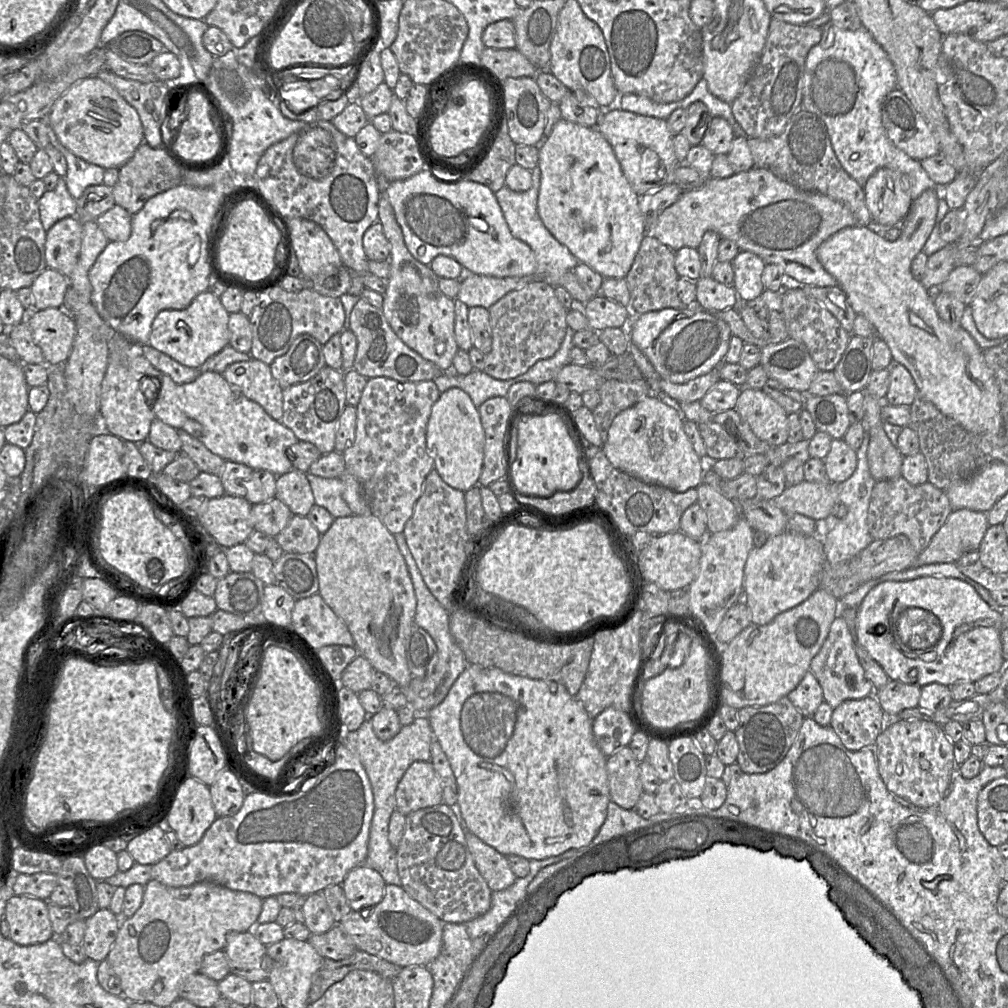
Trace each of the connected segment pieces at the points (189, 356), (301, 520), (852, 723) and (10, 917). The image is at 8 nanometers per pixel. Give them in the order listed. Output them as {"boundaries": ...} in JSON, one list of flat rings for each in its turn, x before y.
{"boundaries":[[[210,291,200,293,183,310,160,311,151,326,148,344,170,356,180,364,191,368,200,368,211,356,229,345,229,313,217,297]],[[293,515,287,526,274,538,284,553,314,554,320,536,306,517]],[[874,695,848,699,833,709,830,726,851,751,875,744,882,732,883,714]],[[12,895,6,903,4,919,9,926,9,938,19,945,41,944,54,937,47,900]]]}

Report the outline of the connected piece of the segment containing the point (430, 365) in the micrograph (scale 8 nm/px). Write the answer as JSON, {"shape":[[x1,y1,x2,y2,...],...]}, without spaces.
{"shape":[[359,299,350,315,349,329,357,338,357,351,353,369,366,378,388,377,400,382,434,380,444,372,433,362,424,359,409,348,393,331,382,308]]}

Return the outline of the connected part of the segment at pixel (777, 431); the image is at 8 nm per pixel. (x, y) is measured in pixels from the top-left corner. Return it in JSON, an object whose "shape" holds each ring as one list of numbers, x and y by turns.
{"shape":[[741,388,735,410,759,440,770,446,780,446,787,443,789,416,763,390]]}

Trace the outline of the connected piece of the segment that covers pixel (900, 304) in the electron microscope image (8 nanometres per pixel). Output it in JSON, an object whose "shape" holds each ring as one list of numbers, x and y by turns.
{"shape":[[936,187,924,191,917,199,915,199,912,202,908,215,902,221,902,234,898,240,894,242,886,240,882,233,875,230,874,228,856,225,853,227,844,228,833,234,817,248,816,255,824,269,836,279,838,286,846,293,854,312,857,315,863,315,866,319,869,320,869,322,874,325,876,328,877,337,880,337,882,340,884,340,889,347,892,354,893,363,903,365,910,372,919,393,924,395,930,402,932,402,941,413,956,421,967,431,976,434,997,435,1000,433,1003,427,1000,410,999,387,992,370,987,366,985,362,983,350,979,347,973,337,961,326,952,326,941,320,934,305,933,292,935,291,926,289,920,281,913,277,911,273,911,264,913,259,923,250,924,245,935,226,940,196,942,196,941,188]]}

